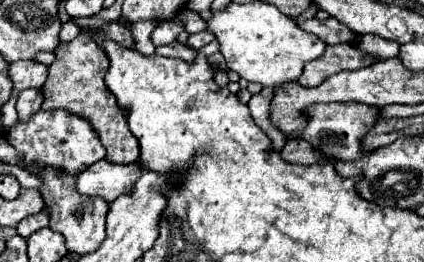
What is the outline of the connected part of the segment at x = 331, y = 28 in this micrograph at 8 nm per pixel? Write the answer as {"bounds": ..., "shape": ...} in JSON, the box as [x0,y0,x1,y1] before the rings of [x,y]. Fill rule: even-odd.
{"bounds":[296,17,356,45],"shape":[[[334,17],[320,21],[320,19],[308,19],[308,21],[296,21],[298,27],[302,27],[306,33],[312,33],[320,37],[326,45],[338,45],[338,43],[352,43],[356,39],[356,33],[350,31],[346,25],[334,21]]]}

